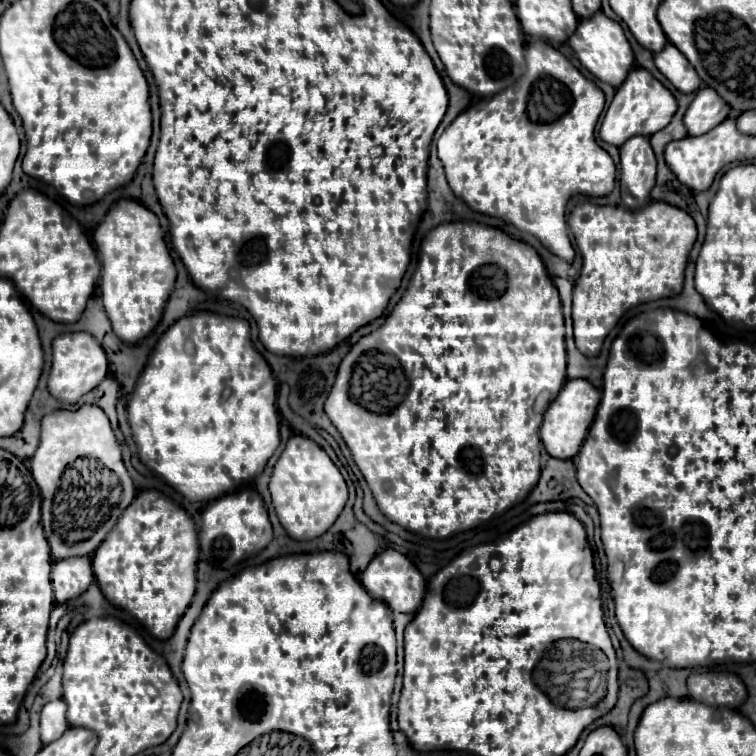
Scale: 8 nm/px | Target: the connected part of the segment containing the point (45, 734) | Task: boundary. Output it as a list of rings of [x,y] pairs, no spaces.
[[[54,700],[54,702],[48,702],[44,708],[42,708],[42,714],[40,714],[40,734],[42,734],[42,744],[50,744],[54,740],[58,740],[68,728],[68,722],[66,722],[66,704],[64,700]]]

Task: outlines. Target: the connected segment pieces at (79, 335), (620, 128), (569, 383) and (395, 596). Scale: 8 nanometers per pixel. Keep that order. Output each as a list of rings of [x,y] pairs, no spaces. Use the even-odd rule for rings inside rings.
[[[70,332],[60,334],[52,342],[52,370],[48,376],[48,392],[62,400],[76,404],[86,392],[96,388],[108,372],[108,360],[102,346],[88,332]]]
[[[632,68],[622,82],[622,86],[616,90],[616,96],[606,110],[606,116],[600,126],[600,138],[608,144],[622,146],[628,138],[642,134],[642,136],[652,136],[660,128],[668,126],[670,118],[676,112],[676,98],[668,88],[664,88],[650,72],[644,68]]]
[[[566,380],[564,388],[556,396],[556,400],[548,406],[544,414],[544,422],[540,426],[540,438],[546,452],[554,458],[574,458],[588,434],[588,428],[594,420],[596,408],[600,402],[600,392],[588,380]]]
[[[384,550],[382,554],[374,556],[374,560],[362,572],[360,580],[372,598],[384,600],[394,612],[406,612],[406,614],[414,614],[420,608],[424,590],[426,590],[424,576],[404,554],[400,554],[396,550]]]

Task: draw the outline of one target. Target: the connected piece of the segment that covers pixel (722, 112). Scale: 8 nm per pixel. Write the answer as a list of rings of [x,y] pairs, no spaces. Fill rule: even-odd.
[[[700,88],[694,102],[684,114],[684,126],[690,136],[700,136],[724,122],[730,114],[730,104],[724,102],[712,88]]]

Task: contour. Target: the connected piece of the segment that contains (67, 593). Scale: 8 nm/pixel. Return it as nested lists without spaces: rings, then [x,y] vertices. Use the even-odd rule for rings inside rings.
[[[88,556],[72,558],[72,560],[58,560],[52,564],[50,574],[54,596],[58,604],[64,604],[70,598],[80,596],[88,590],[88,586],[94,582],[92,574],[92,562]]]

